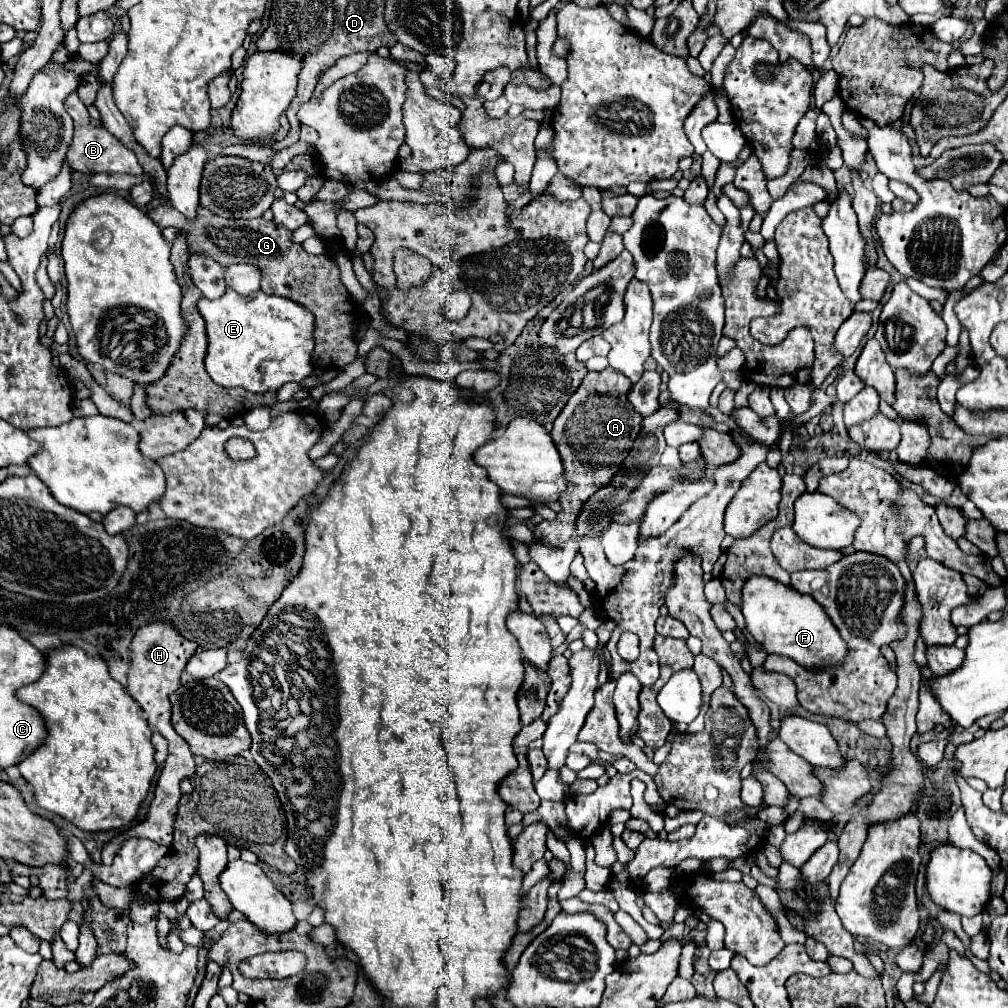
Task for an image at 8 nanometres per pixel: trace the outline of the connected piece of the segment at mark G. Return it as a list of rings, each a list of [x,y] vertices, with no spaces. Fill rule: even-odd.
[[[158,204],[152,210],[148,210],[148,216],[158,228],[178,228],[188,240],[190,254],[208,256],[216,260],[220,266],[230,266],[234,262],[250,262],[258,266],[262,272],[262,292],[284,296],[306,306],[316,318],[312,352],[314,366],[342,368],[356,360],[358,344],[352,340],[352,324],[358,318],[358,306],[352,302],[348,290],[340,282],[338,264],[330,256],[306,254],[302,246],[292,244],[292,232],[288,228],[264,218],[228,220],[212,214],[206,208],[200,208],[196,222],[188,222],[176,208],[164,204]]]

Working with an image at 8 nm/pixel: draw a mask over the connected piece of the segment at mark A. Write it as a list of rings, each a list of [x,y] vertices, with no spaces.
[[[606,368],[604,372],[588,372],[580,388],[570,396],[568,404],[554,420],[552,438],[564,462],[564,470],[566,470],[564,476],[570,482],[564,494],[560,496],[562,512],[558,512],[556,520],[542,522],[534,530],[534,536],[542,538],[544,544],[560,546],[574,534],[576,518],[580,514],[582,504],[598,488],[612,482],[614,474],[622,468],[624,458],[630,454],[634,440],[642,430],[642,416],[628,402],[630,388],[632,382],[624,374],[612,368]]]

